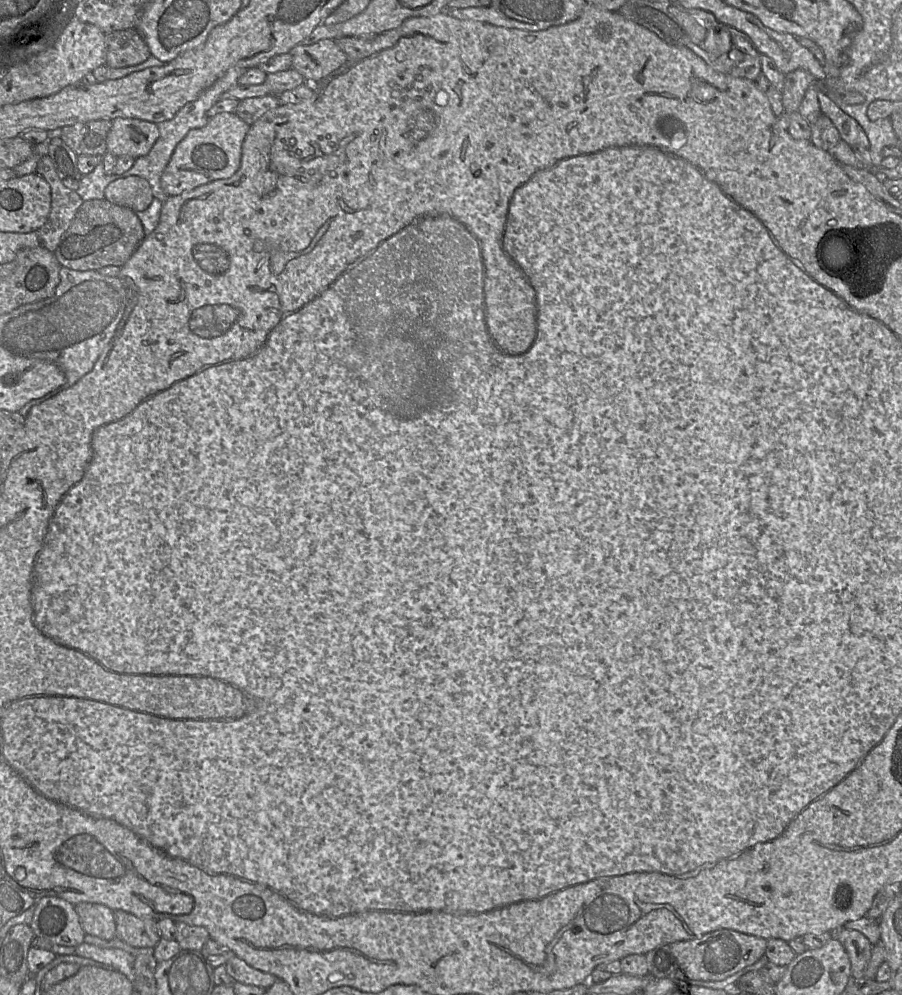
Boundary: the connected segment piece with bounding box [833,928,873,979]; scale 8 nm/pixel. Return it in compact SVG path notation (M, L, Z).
M842 928L833 933L833 936L840 941L849 956L851 977L854 979L864 978L865 969L871 958L873 945L857 930Z

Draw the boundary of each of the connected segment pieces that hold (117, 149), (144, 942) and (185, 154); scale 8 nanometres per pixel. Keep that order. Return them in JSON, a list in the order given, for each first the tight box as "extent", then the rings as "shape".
[{"extent":[107,118,159,157],"shape":[[[116,118],[107,135],[107,152],[117,157],[147,155],[159,137],[158,125],[146,120]]]},{"extent":[114,910,161,948],"shape":[[[123,910],[114,911],[116,937],[136,948],[154,948],[161,940],[158,921],[140,918]]]},{"extent":[161,112,250,196],"shape":[[[233,112],[209,118],[202,128],[192,129],[176,146],[162,176],[161,186],[168,196],[191,191],[218,179],[231,177],[240,167],[242,144],[250,128]]]}]

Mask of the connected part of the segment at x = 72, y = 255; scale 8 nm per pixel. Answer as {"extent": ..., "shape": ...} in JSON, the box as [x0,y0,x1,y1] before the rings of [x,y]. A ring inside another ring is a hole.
{"extent":[54,199,144,271],"shape":[[[104,199],[84,201],[63,234],[54,255],[59,264],[77,271],[122,267],[144,239],[143,225],[136,212]]]}

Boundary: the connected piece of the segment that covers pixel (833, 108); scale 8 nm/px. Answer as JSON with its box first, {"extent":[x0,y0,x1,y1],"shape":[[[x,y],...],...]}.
{"extent":[817,90,870,149],"shape":[[[819,90],[817,93],[821,113],[827,116],[837,128],[840,138],[850,147],[862,147],[869,149],[870,143],[863,128],[858,122],[838,107],[825,93]]]}

